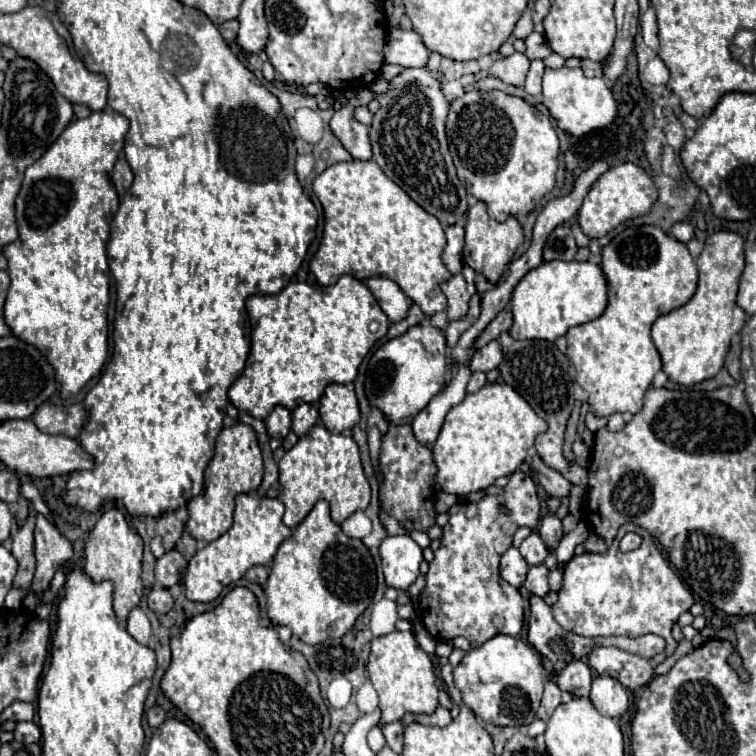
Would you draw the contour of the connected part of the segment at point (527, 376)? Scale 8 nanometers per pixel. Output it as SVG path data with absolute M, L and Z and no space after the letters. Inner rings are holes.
M501 333L499 343L503 349L503 361L499 365L501 379L509 387L513 387L531 405L531 409L539 417L543 417L549 425L547 433L543 433L535 439L537 453L551 469L559 471L573 485L579 485L587 491L588 469L579 467L577 463L571 463L563 457L563 433L565 433L567 419L569 419L573 405L575 405L573 381L569 375L567 357L557 349L555 343L549 343L549 341L517 341L509 333Z

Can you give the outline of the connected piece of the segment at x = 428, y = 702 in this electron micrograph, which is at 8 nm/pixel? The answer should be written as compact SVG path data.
M391 631L389 635L375 637L371 641L371 653L367 661L367 673L373 687L379 693L381 723L401 721L405 713L435 713L437 709L437 685L431 657L419 647L415 635L409 631Z

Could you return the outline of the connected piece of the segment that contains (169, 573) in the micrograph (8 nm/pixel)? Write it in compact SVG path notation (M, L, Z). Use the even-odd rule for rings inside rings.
M167 551L161 559L157 559L157 565L154 568L155 584L161 585L167 589L177 585L181 581L181 573L185 567L185 559L179 551Z

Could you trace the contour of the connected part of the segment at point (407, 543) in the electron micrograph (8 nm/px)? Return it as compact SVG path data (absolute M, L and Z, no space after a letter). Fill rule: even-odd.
M409 535L387 537L381 543L381 563L387 587L405 591L419 577L419 565L423 561L421 547Z

